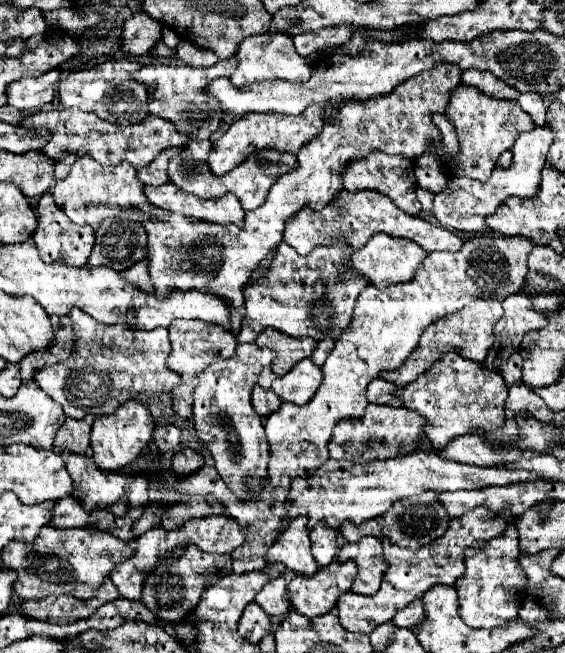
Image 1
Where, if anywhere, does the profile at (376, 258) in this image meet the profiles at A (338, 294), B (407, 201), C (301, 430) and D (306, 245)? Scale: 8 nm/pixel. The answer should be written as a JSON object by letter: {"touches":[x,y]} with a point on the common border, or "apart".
{"A":{"touches":[355,271]},"B":"apart","C":{"touches":[400,282]},"D":{"touches":[394,237]}}

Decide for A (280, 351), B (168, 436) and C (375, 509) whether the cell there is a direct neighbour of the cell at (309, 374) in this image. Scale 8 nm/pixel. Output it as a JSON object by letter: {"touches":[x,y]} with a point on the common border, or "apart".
{"A":{"touches":[294,366]},"B":"apart","C":"apart"}

